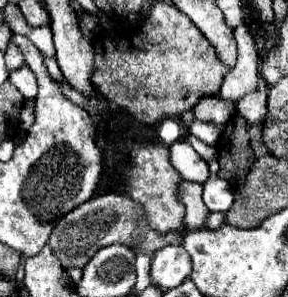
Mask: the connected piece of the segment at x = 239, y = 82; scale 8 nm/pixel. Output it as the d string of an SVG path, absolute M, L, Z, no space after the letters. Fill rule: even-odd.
M245 24L235 28L235 40L239 46L239 58L233 70L227 72L223 78L221 90L217 92L217 98L237 102L247 92L253 92L257 88L259 78L259 52L255 50L255 44L249 36L249 30Z

